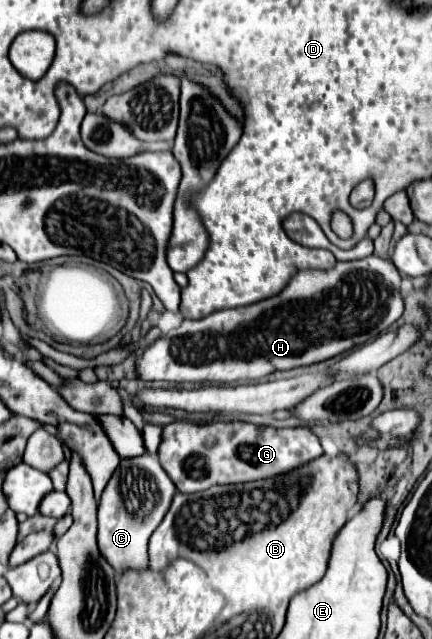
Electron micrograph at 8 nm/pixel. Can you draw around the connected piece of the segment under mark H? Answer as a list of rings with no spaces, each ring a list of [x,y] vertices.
[[[367,257],[359,263],[359,273],[357,273],[357,261],[347,261],[347,263],[337,263],[333,269],[329,271],[299,271],[289,285],[275,297],[259,301],[255,305],[247,305],[247,307],[237,307],[237,309],[225,309],[225,311],[215,311],[205,319],[183,319],[179,327],[171,329],[167,335],[163,335],[161,339],[157,339],[155,343],[151,343],[139,357],[135,363],[135,373],[137,379],[143,381],[167,381],[167,383],[235,383],[235,381],[255,381],[261,379],[273,371],[287,371],[287,369],[295,369],[295,367],[303,367],[303,365],[313,365],[319,361],[327,361],[335,355],[341,355],[357,345],[367,343],[369,339],[375,339],[377,335],[381,335],[385,329],[389,329],[401,315],[403,315],[403,295],[399,291],[401,287],[401,273],[397,271],[397,267],[393,265],[393,261],[381,259],[381,257]]]

